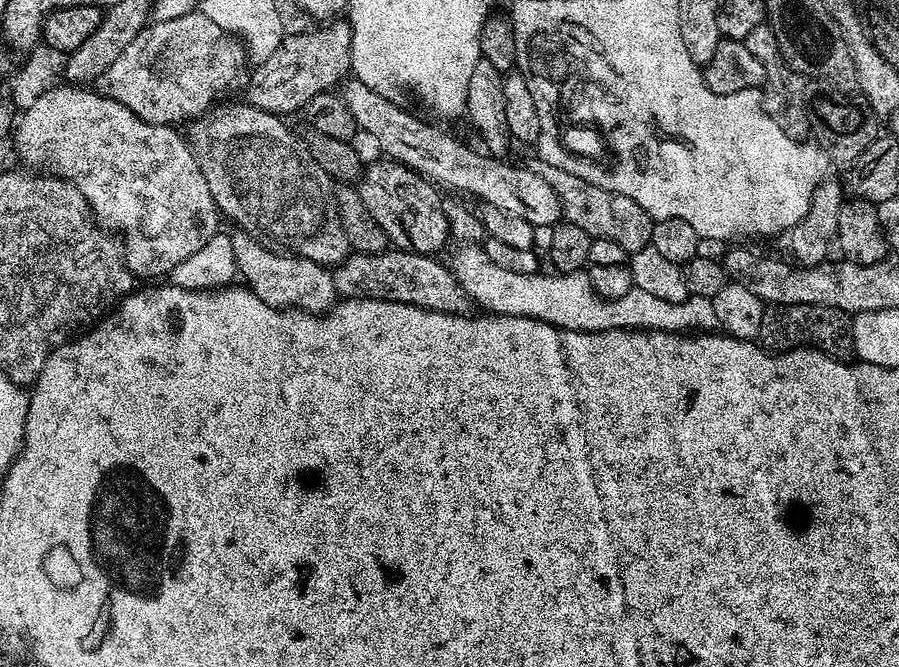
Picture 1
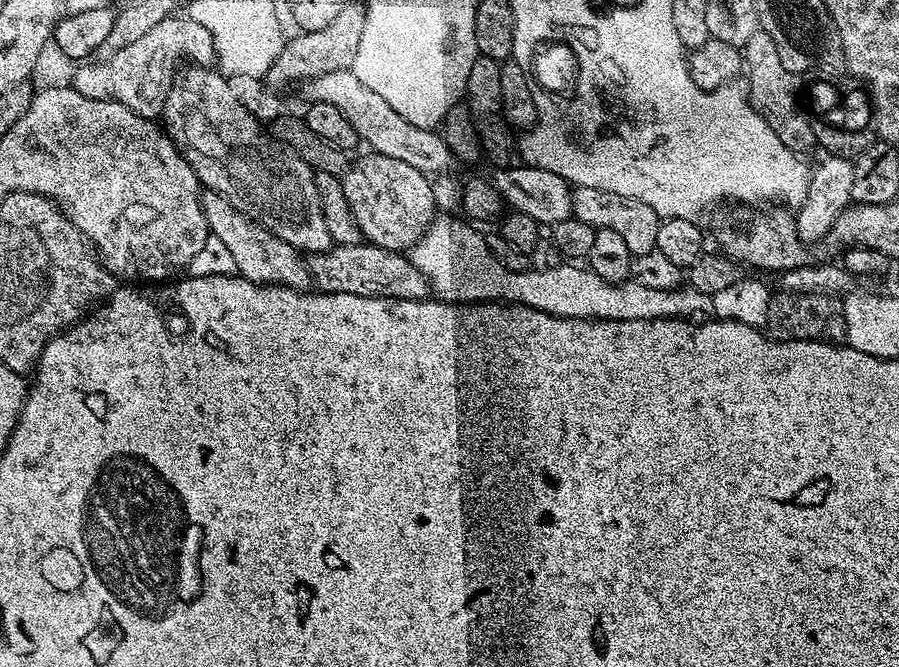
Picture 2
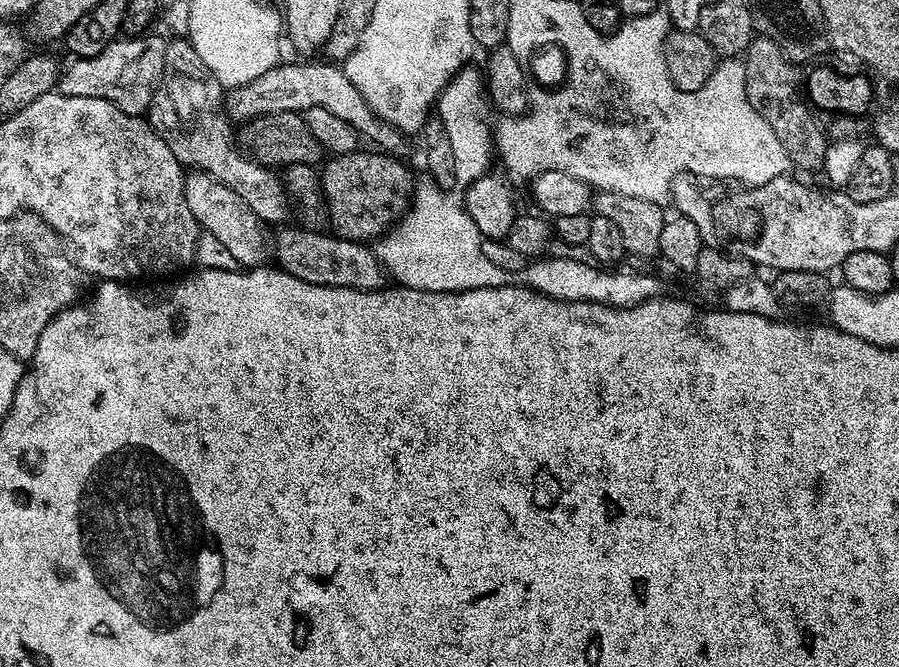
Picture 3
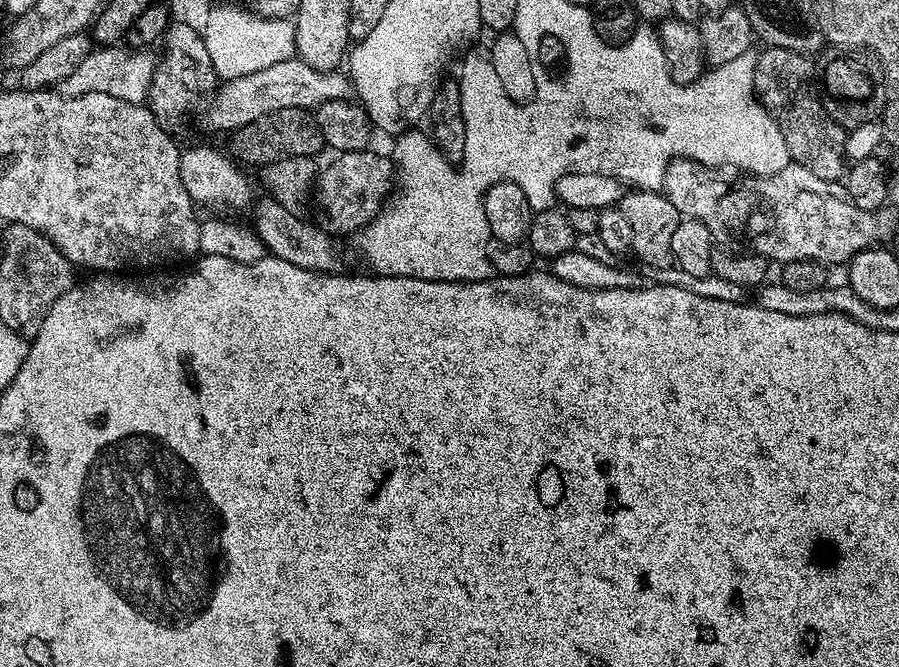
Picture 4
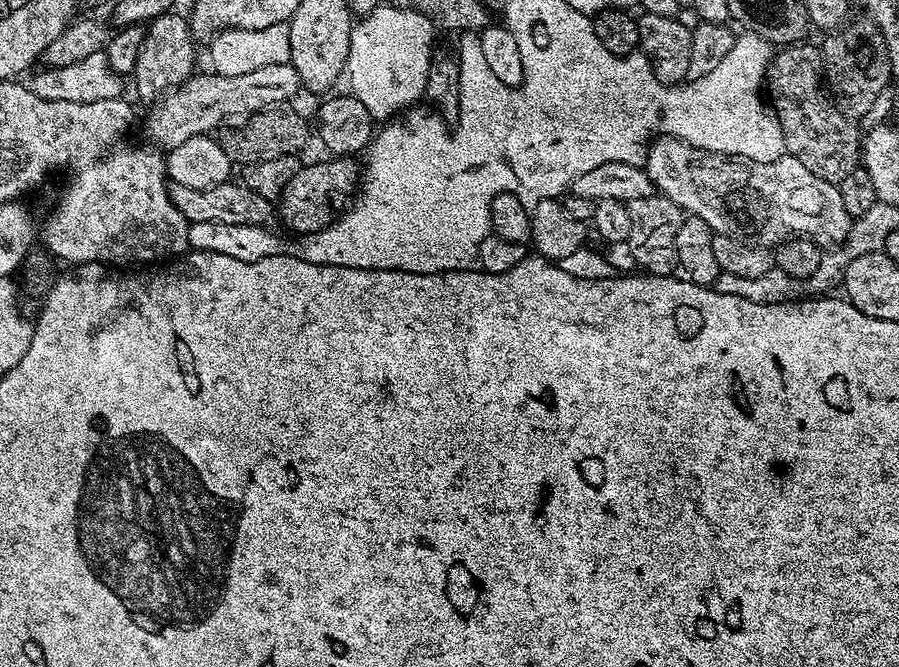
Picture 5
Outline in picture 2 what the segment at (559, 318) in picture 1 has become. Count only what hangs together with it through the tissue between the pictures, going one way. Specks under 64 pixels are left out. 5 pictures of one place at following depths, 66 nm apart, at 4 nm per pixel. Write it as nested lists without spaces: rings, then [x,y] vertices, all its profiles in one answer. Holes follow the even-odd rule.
[[[452,214],[437,215],[421,236],[421,240],[410,249],[410,263],[416,271],[428,279],[428,287],[439,299],[453,304],[483,304],[503,302],[505,304],[525,304],[546,314],[562,318],[582,318],[583,320],[648,320],[648,312],[656,308],[632,308],[632,296],[608,296],[610,281],[572,280],[572,276],[508,276],[506,269],[496,260],[485,240],[485,233],[475,232],[467,219],[458,219]]]

